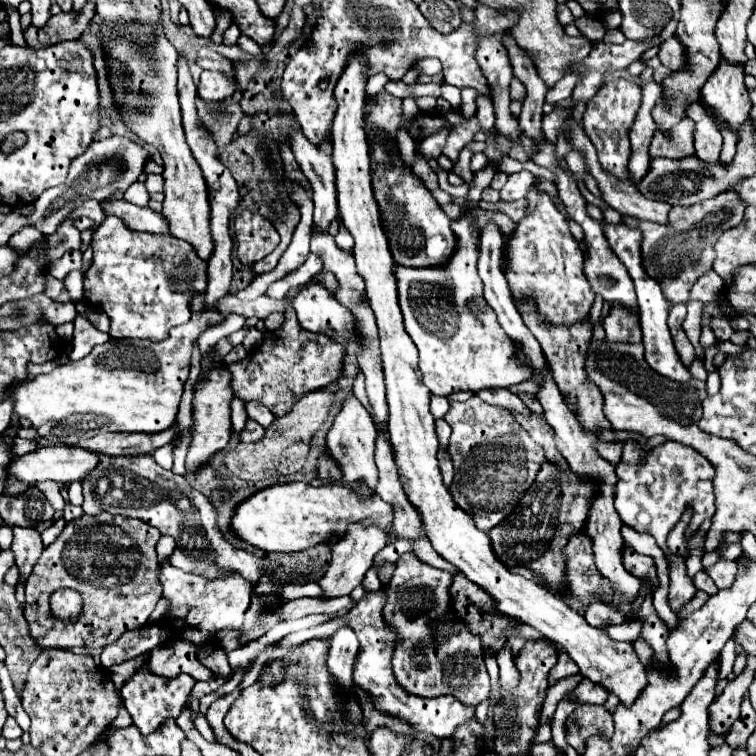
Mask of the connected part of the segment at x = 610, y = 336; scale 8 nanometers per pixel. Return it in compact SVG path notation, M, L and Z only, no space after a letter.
M614 304L610 308L608 318L604 320L604 330L606 330L606 340L610 342L622 342L622 344L642 342L638 318L620 304Z

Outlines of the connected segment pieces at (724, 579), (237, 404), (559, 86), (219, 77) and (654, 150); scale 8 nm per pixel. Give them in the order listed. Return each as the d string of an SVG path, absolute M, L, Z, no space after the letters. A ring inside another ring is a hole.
M720 558L712 568L708 568L706 572L712 576L714 584L722 590L722 588L730 588L730 584L734 584L734 576L736 576L738 564Z
M236 396L232 398L232 428L236 430L236 432L240 432L242 428L244 428L244 424L246 424L246 408L244 408L244 402L242 400L238 400Z
M566 74L562 80L556 82L556 86L554 86L552 90L548 90L545 101L558 104L558 102L570 98L570 94L572 94L572 90L574 90L574 86L576 86L576 80L578 80L578 76Z
M204 70L202 76L200 76L198 94L202 96L204 102L224 100L226 96L234 94L234 90L236 90L234 74L222 74L222 72L208 72L208 70Z
M684 118L670 132L658 130L650 144L650 156L652 158L694 156L694 122L690 118Z

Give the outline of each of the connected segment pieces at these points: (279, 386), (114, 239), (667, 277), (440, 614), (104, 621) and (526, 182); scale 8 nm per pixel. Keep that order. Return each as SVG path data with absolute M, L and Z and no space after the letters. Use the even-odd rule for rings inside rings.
M286 312L286 324L278 332L274 332L270 342L262 342L260 350L252 356L246 356L238 364L228 364L228 372L232 374L232 390L244 402L256 400L270 408L274 416L286 414L292 404L308 392L326 388L328 384L340 378L344 348L330 340L324 334L314 334L302 330L294 320L294 312Z
M106 216L104 224L96 228L92 238L92 266L84 274L84 298L102 308L110 318L110 336L112 338L148 338L152 342L164 340L170 328L186 324L190 320L190 296L202 294L204 290L192 290L188 294L180 294L180 272L190 270L194 262L198 262L198 254L184 240L176 240L174 236L158 236L148 232L134 232L122 224L116 216Z
M722 192L720 196L694 204L690 208L674 206L670 212L670 226L660 226L654 222L644 222L638 218L624 218L624 224L632 228L640 228L644 234L642 240L642 260L646 272L660 282L662 292L668 302L688 302L688 292L692 284L708 270L712 270L712 238L716 240L724 230L734 228L742 222L746 210L746 202L734 192Z
M414 552L402 554L396 562L396 570L388 584L388 602L384 606L386 622L402 638L394 652L392 666L398 684L416 696L434 698L454 694L462 704L478 706L488 698L490 676L484 666L480 638L471 633L464 622L456 620L450 610L450 584L450 572L422 562ZM432 630L438 634L430 636Z
M102 512L98 516L88 516L82 514L80 518L72 520L66 524L62 534L48 546L44 548L38 564L34 566L34 572L26 580L26 608L24 608L24 618L28 620L28 630L30 636L34 638L38 648L104 648L112 642L116 642L124 632L142 628L152 610L156 608L160 596L162 596L162 586L158 582L158 558L156 558L156 542L160 538L160 532L146 522L138 518L128 518L128 516L112 516L108 512ZM58 588L72 588L80 592L84 600L82 614L76 622L60 622L56 618L50 618L50 594Z
M526 170L510 174L508 180L506 180L506 184L504 184L504 188L500 190L500 200L512 202L512 200L524 198L532 182L534 182L534 176L530 172L526 172Z

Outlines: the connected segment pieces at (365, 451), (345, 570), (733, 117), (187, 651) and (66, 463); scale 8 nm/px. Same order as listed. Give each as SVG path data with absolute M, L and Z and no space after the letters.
M354 394L346 396L340 412L336 414L334 424L330 426L328 436L326 436L328 452L338 462L338 466L344 474L344 484L350 484L354 480L362 480L370 488L376 488L378 470L376 470L376 464L374 464L374 438L376 438L376 428L374 428L370 412L358 402L358 398Z
M350 524L350 532L332 548L332 562L328 572L318 580L318 584L324 590L326 598L336 598L336 596L346 596L350 594L364 578L366 570L372 566L374 556L386 546L390 532L386 528L362 528L362 524Z
M720 60L718 68L702 86L702 96L720 120L738 128L750 112L750 96L744 86L744 66Z
M174 640L162 646L156 646L150 652L150 670L160 676L178 676L182 672L190 674L194 680L210 680L212 670L206 668L198 658L192 644Z
M42 446L34 452L14 456L8 464L8 474L18 476L26 484L42 480L72 482L82 480L98 464L98 456L84 448L72 446Z

